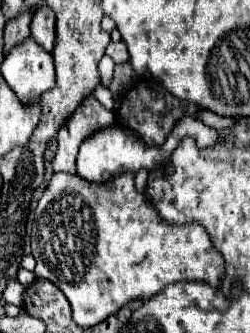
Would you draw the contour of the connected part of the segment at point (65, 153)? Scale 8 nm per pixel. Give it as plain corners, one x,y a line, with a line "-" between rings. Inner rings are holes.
87,96
57,132
57,152
51,160
53,172
76,173
75,158
79,144
99,128
115,124
115,114

